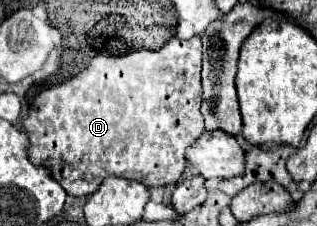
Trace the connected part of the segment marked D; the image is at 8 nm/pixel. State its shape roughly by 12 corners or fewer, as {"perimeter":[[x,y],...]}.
{"perimeter":[[202,42],[99,53],[41,91],[27,157],[75,197],[175,185]]}

